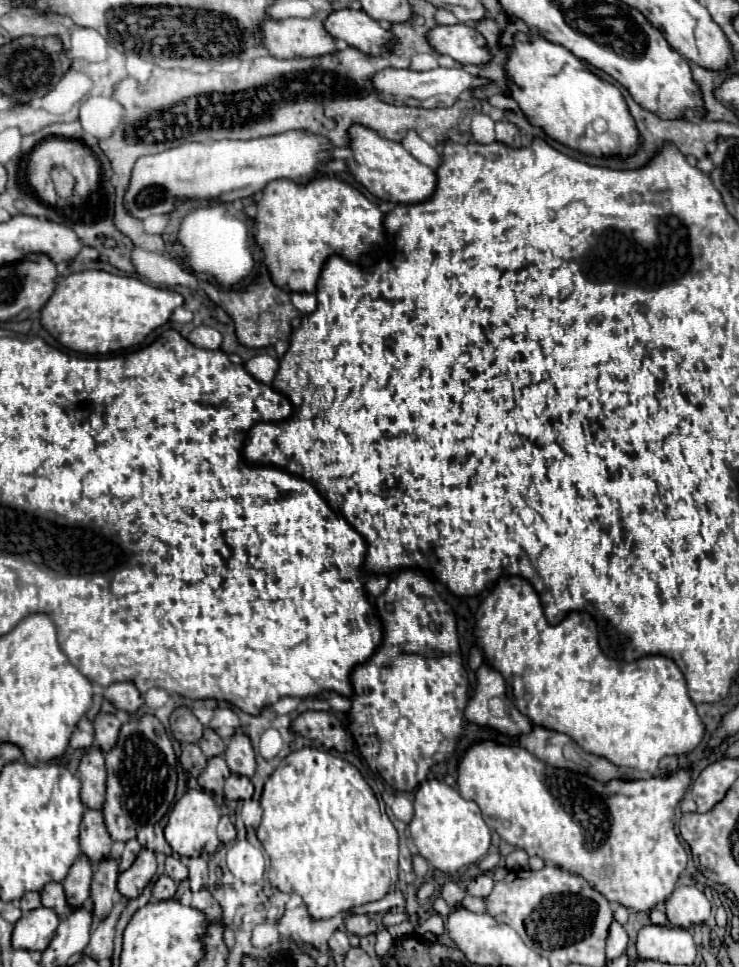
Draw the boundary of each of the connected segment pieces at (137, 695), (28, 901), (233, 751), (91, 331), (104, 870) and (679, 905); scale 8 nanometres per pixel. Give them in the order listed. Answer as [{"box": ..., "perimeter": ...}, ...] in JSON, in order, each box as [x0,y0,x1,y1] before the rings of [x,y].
[{"box":[104,681,144,713],"perimeter":[[[128,681],[126,683],[112,683],[110,687],[106,687],[104,697],[126,713],[134,713],[144,703],[142,693],[136,689],[134,683],[128,683]]]},{"box":[18,891,40,913],"perimeter":[[[32,891],[32,893],[26,893],[20,901],[18,901],[18,907],[26,913],[26,911],[32,911],[36,907],[40,907],[40,893],[38,891]]]},{"box":[224,731,256,777],"perimeter":[[[238,731],[228,739],[228,747],[224,753],[224,759],[232,773],[252,777],[256,771],[256,753],[252,747],[252,741],[248,735]]]},{"box":[42,269,184,357],"perimeter":[[[88,269],[58,281],[54,295],[42,309],[42,325],[73,352],[102,357],[142,343],[154,329],[166,325],[174,309],[182,305],[184,297],[172,289],[152,287],[136,277]]]},{"box":[90,857,118,917],"perimeter":[[[112,857],[100,861],[92,877],[90,901],[94,907],[94,917],[106,917],[114,903],[116,895],[116,881],[118,881],[118,863]]]},{"box":[666,885,710,927],"perimeter":[[[680,885],[666,899],[666,917],[676,927],[702,925],[710,917],[710,901],[698,887]]]}]

